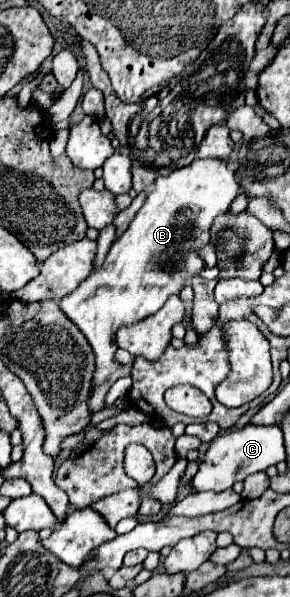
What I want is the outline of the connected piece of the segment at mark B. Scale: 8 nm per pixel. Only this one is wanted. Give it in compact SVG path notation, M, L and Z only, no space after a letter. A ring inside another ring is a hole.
M194 159L190 165L166 177L158 177L126 233L110 247L102 267L92 271L70 295L60 299L60 309L84 333L96 353L94 387L88 401L92 413L104 407L110 385L130 375L130 367L114 361L118 349L114 345L114 333L122 325L156 313L166 303L166 297L178 295L184 283L204 269L196 251L210 243L212 221L228 211L238 189L240 185L234 179L234 171L228 169L226 159Z

